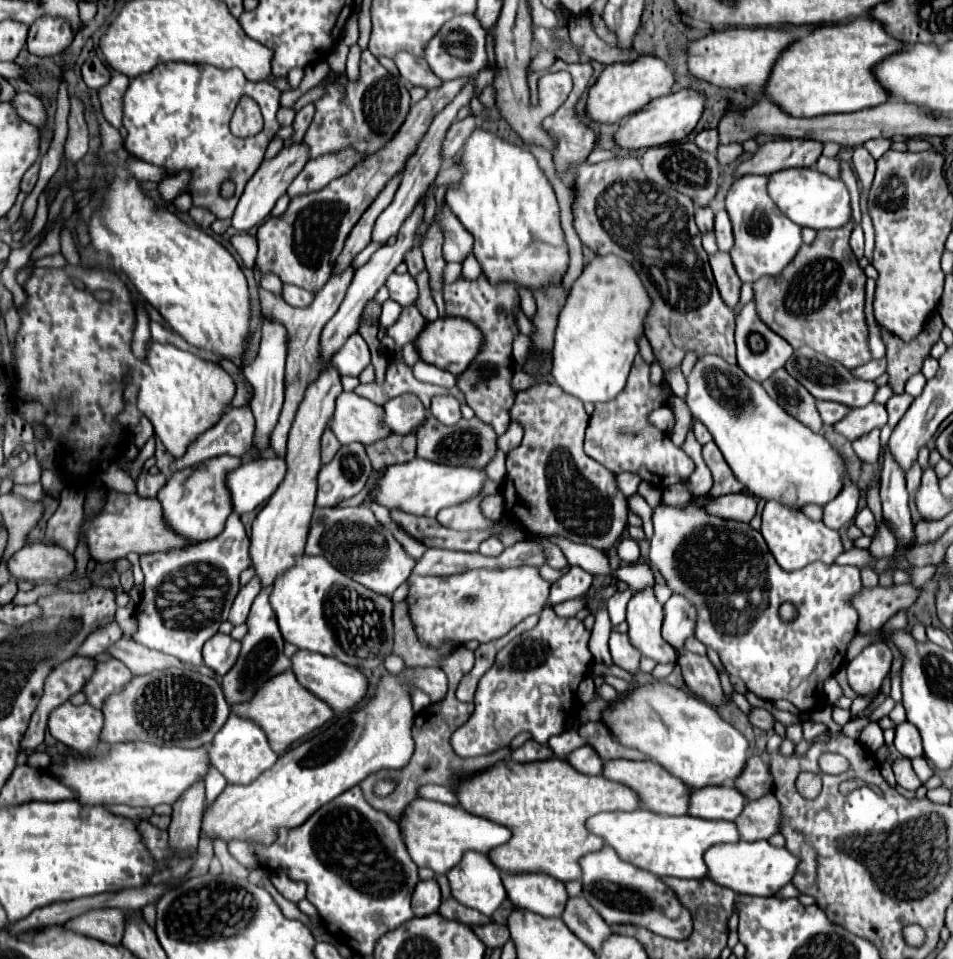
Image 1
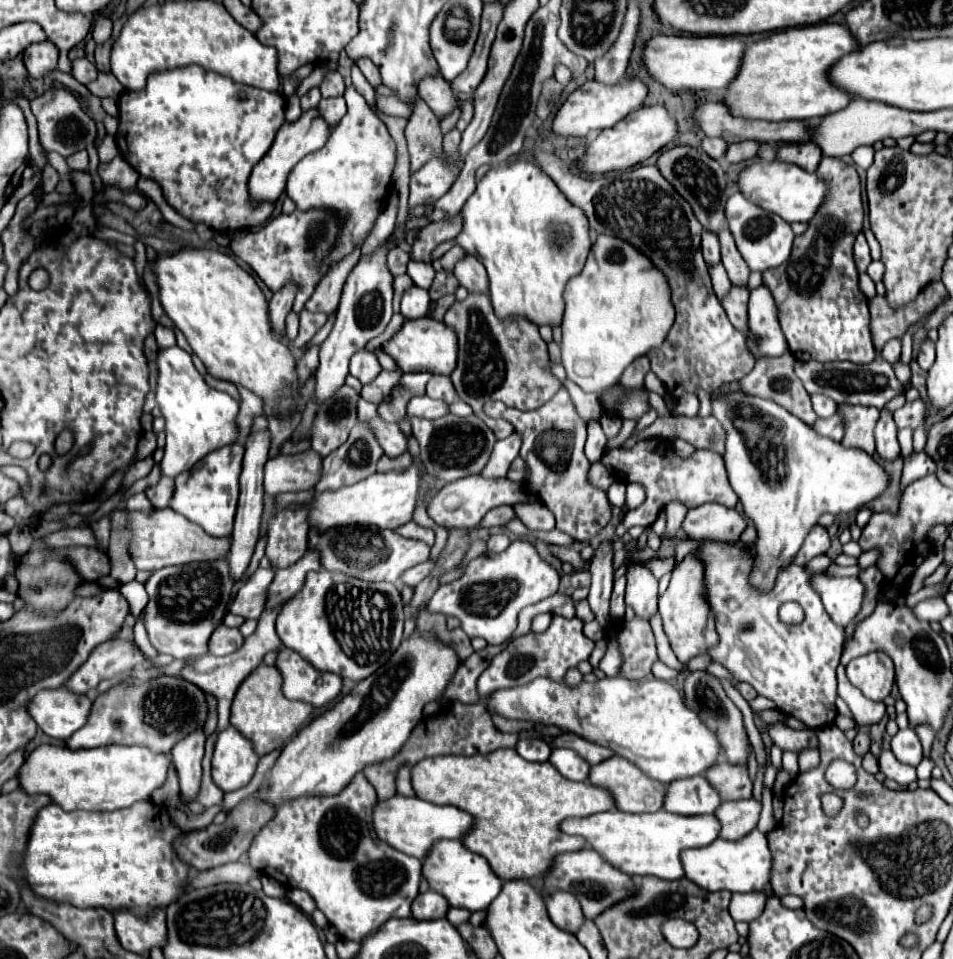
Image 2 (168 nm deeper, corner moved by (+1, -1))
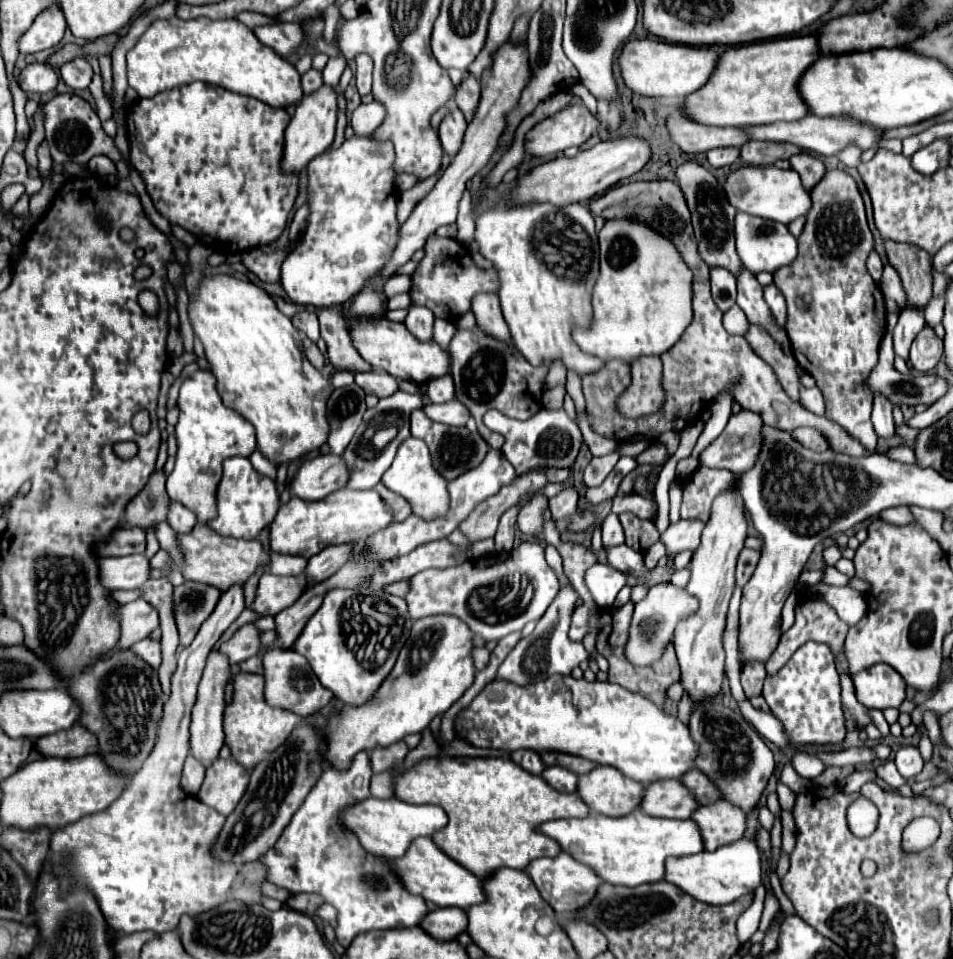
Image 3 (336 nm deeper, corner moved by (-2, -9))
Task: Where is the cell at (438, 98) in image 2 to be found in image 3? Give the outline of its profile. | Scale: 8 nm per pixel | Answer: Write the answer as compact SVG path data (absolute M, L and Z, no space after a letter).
M452 105L452 113L438 127L438 135L440 135L440 141L442 141L444 153L448 157L456 157L458 149L462 147L462 137L464 137L466 125L468 123L466 123L462 111L456 109L456 105Z

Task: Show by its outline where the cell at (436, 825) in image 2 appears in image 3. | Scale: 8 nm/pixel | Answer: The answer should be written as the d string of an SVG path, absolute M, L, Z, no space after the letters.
M368 797L366 801L350 805L350 809L346 809L346 813L342 813L338 821L342 821L342 825L346 825L346 829L350 829L350 833L358 837L360 845L368 853L384 857L402 857L412 839L430 837L434 831L442 829L448 819L446 813L434 805L410 805L396 797L390 799Z

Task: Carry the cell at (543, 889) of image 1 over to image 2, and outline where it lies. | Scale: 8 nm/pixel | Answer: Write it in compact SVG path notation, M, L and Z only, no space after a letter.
M553 891L553 893L541 893L549 919L565 931L575 933L579 929L579 925L583 923L583 913L581 913L581 905L579 901L567 893L567 891Z

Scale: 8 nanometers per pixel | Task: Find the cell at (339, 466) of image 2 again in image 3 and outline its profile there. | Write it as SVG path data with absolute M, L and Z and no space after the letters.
M398 391L390 397L380 399L376 407L368 409L364 413L360 427L356 429L348 449L342 455L342 459L346 461L346 465L350 469L350 481L348 481L350 489L374 489L380 483L380 477L394 461L398 445L410 437L410 413L412 413L412 409L418 409L422 405L424 403L422 403L420 393Z

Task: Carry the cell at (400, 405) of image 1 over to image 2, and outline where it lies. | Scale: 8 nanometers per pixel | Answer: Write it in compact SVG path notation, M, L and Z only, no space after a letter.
M427 395L411 397L407 403L407 417L423 417L423 419L437 419L449 413L449 407L443 405L443 401L431 399Z

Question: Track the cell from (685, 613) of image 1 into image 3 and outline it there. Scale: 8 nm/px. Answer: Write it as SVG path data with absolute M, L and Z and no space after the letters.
M734 475L734 489L730 493L720 493L714 499L710 521L706 523L702 531L702 543L694 551L694 557L690 561L690 583L686 591L700 601L700 609L678 623L674 633L674 647L682 669L682 687L690 695L692 703L706 701L710 697L716 697L722 687L724 679L724 647L722 647L722 633L726 625L726 611L730 603L730 595L734 591L734 569L740 551L744 549L746 541L746 515L742 497L738 497L738 477Z

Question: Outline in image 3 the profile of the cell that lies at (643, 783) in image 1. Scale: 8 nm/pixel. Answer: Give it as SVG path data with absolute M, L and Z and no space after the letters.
M594 767L590 773L578 777L576 793L590 807L590 811L622 817L640 807L644 785L628 779L614 767Z

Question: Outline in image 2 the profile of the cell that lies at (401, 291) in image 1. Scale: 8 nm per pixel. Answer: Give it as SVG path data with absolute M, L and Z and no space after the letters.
M411 285L405 289L403 299L401 299L401 315L405 319L419 319L425 317L427 307L429 307L429 293L417 285Z

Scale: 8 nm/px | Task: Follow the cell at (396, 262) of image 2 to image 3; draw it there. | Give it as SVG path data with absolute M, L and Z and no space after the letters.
M394 275L390 277L390 281L386 281L384 289L386 289L386 297L398 295L398 293L406 293L410 289L410 277L408 275Z

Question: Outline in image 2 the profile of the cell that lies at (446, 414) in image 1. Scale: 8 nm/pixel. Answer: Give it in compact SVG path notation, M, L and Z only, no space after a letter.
M435 375L429 383L427 383L427 395L431 399L441 399L445 401L447 405L451 405L457 397L453 385L451 385L451 379L449 377L443 377L443 375Z

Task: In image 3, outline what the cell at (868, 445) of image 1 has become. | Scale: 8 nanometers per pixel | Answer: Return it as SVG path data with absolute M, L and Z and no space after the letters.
M840 169L828 171L810 191L810 197L812 207L806 215L804 231L798 237L798 257L790 263L790 267L786 265L774 271L774 285L784 293L788 303L786 331L792 341L794 357L798 365L816 379L816 385L824 393L826 417L842 425L852 437L860 439L866 449L874 451L878 437L870 421L872 397L866 393L866 389L862 389L862 381L870 377L870 369L874 369L878 363L878 347L886 327L884 297L878 289L878 283L874 283L866 269L866 259L870 251L874 251L874 237L868 229L858 185L848 173Z

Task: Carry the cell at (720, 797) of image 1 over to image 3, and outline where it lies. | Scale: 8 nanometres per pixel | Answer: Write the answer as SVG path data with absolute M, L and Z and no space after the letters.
M652 781L642 797L642 811L652 817L690 819L696 807L696 799L680 781Z

